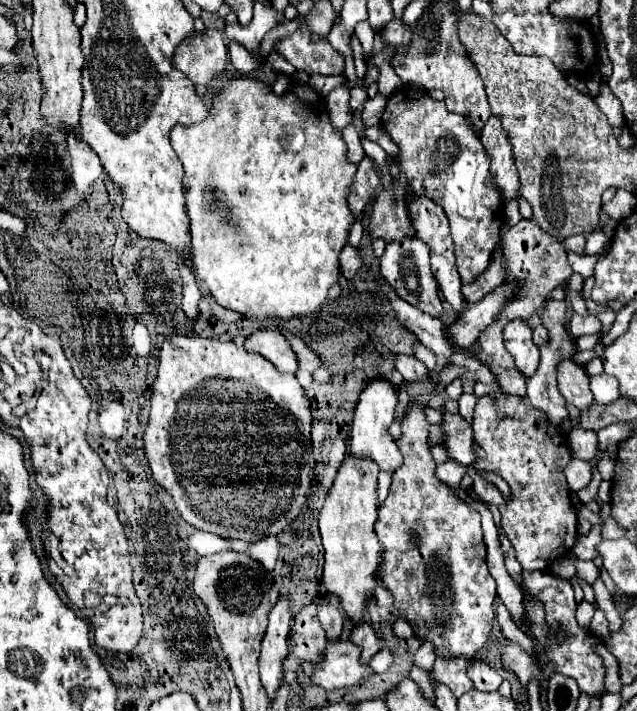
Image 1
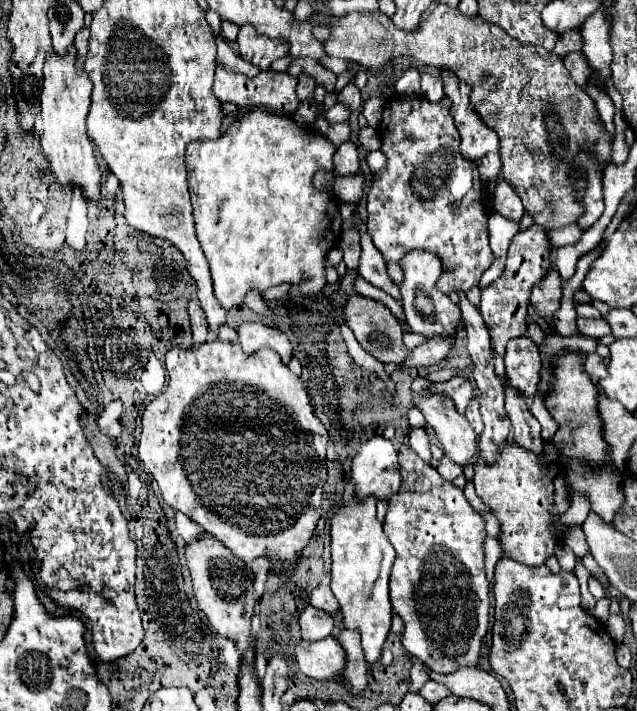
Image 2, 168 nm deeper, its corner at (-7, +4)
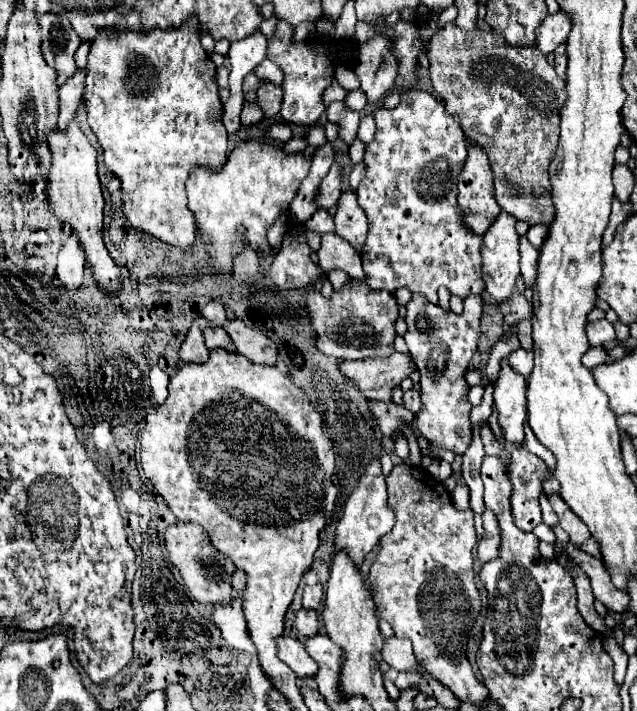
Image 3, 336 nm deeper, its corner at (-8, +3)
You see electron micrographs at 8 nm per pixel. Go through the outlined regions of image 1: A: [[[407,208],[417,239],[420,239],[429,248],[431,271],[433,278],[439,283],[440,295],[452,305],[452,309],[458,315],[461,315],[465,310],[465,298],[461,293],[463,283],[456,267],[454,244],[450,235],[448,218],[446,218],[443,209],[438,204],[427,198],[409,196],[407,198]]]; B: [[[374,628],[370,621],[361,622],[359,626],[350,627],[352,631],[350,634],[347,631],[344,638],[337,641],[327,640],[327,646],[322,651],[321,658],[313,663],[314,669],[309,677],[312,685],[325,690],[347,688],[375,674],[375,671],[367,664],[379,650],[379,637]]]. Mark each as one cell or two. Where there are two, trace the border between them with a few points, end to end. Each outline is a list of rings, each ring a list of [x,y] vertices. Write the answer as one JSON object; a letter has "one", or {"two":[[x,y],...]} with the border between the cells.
{"A":"one","B":{"two":[[345,637],[360,649],[358,659],[366,664]]}}

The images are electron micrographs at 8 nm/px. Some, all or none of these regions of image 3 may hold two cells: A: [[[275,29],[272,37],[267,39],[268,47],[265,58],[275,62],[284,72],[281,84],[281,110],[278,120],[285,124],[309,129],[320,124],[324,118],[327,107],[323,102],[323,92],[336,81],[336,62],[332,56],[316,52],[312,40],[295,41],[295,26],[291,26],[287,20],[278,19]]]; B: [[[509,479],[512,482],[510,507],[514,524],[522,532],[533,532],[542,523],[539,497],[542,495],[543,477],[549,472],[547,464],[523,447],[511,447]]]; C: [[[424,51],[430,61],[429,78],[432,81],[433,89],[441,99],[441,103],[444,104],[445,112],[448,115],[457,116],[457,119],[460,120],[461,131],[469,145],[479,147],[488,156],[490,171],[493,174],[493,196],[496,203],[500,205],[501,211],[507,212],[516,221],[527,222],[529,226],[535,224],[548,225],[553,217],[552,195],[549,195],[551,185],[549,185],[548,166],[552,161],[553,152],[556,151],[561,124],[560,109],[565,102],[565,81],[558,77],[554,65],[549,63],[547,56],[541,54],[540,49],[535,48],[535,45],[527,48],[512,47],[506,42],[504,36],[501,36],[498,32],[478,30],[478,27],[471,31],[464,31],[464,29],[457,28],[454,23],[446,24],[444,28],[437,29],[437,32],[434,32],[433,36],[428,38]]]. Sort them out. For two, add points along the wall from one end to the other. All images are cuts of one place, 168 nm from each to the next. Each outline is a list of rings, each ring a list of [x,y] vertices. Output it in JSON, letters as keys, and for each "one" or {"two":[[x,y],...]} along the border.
{"A":"one","B":"one","C":"one"}

